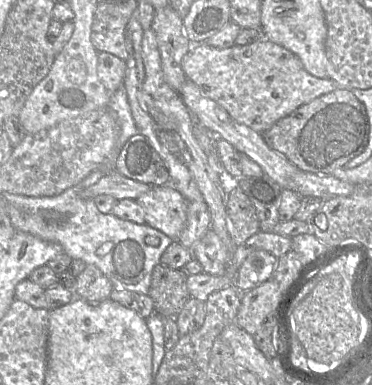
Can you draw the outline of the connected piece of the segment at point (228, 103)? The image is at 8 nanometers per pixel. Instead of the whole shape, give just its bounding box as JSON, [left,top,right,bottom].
[182,37,340,134]

